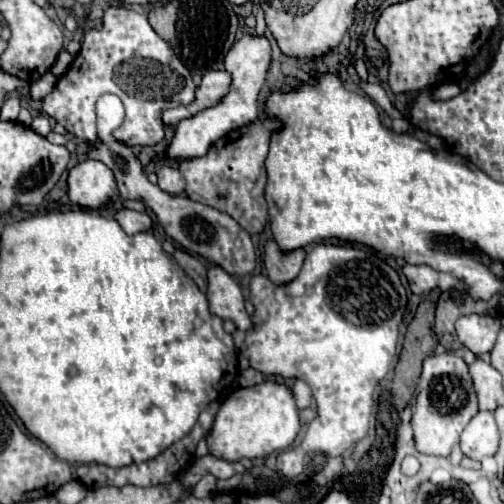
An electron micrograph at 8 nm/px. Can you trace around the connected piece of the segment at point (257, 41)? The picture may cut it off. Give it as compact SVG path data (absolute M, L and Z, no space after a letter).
M254 34L242 36L224 58L224 66L232 74L230 92L222 98L220 104L216 104L204 112L198 112L196 116L182 120L176 126L172 144L166 152L168 158L186 160L186 158L204 156L208 152L208 148L214 142L218 142L222 136L226 136L228 132L232 132L236 128L242 128L242 126L254 122L258 118L258 94L266 82L270 62L272 62L272 46L270 46L270 40L266 36L254 36Z

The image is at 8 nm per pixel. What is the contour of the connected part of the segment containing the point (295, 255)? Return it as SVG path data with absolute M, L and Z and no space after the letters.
M270 240L264 252L264 268L274 284L288 284L288 280L294 280L298 276L304 258L306 258L304 250L292 250L288 254L282 254L278 244Z

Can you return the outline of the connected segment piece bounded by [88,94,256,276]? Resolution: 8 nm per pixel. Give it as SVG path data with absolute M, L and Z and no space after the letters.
M116 94L100 96L96 102L96 114L98 114L98 146L88 154L88 158L96 158L96 160L106 162L106 166L116 176L118 190L120 190L122 198L124 200L142 200L156 214L158 222L166 230L166 234L172 240L176 240L190 254L200 254L202 258L224 268L230 276L250 274L254 270L254 264L256 264L256 254L254 254L254 246L252 246L248 232L244 232L236 224L236 220L232 220L228 214L216 212L216 208L208 208L206 204L188 200L186 194L180 196L180 194L162 192L158 186L154 186L146 178L136 154L126 144L118 142L112 136L112 132L116 128L120 128L120 124L124 122L122 100Z

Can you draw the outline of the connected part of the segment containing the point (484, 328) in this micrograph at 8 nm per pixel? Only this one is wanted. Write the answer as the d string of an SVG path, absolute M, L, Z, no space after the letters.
M470 314L470 316L462 316L456 320L458 340L476 356L482 356L494 348L500 328L502 328L500 320L492 316Z

